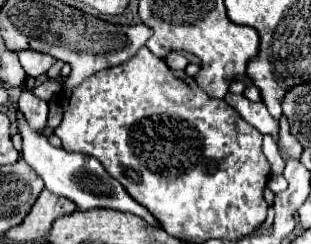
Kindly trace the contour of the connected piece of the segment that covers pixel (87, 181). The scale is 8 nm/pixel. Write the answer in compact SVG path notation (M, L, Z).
M18 117L16 123L18 123L18 133L22 137L22 159L44 179L44 185L48 191L74 201L80 211L94 209L94 207L130 211L134 215L140 215L144 221L148 221L148 225L158 225L158 221L152 217L152 213L148 213L148 209L144 209L140 203L132 201L132 197L128 197L128 193L124 193L124 187L120 183L116 183L116 179L110 177L106 173L106 169L102 169L102 165L100 165L100 161L96 161L96 157L82 155L82 153L68 153L62 147L54 147L48 141L48 137L44 135L44 131L32 129L24 117Z

